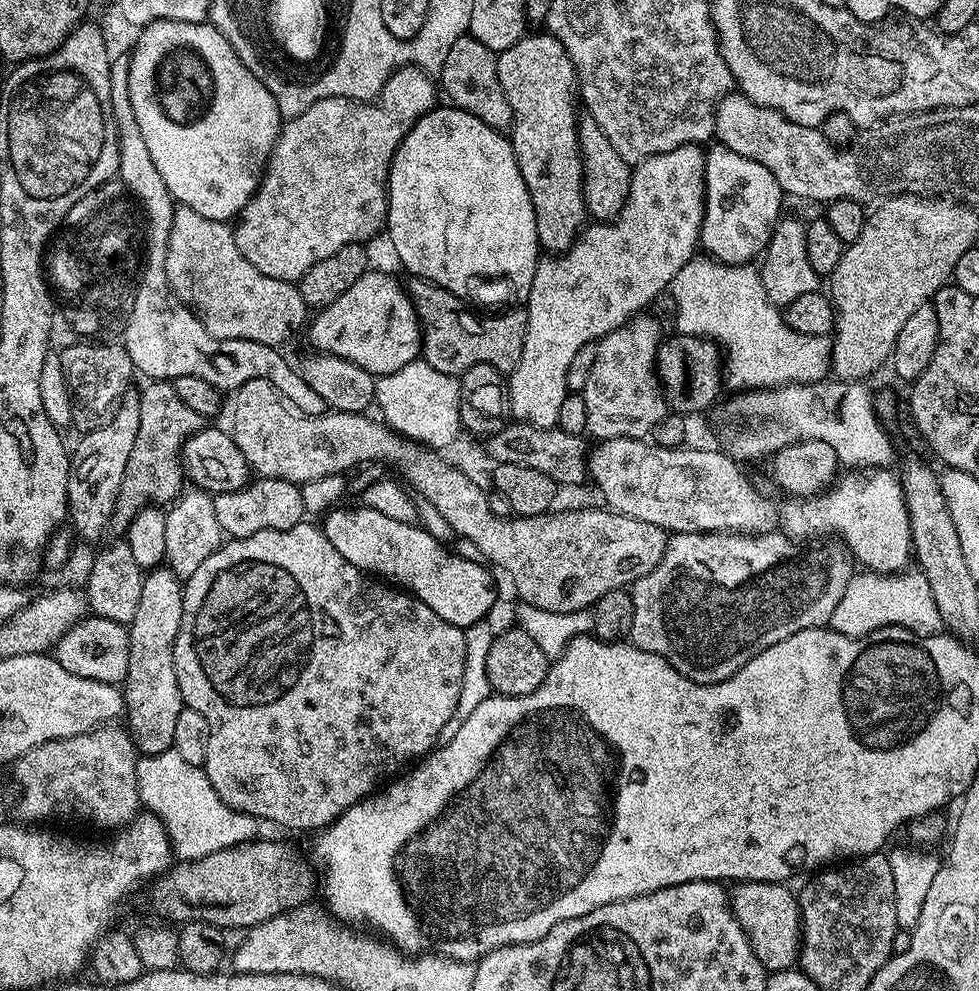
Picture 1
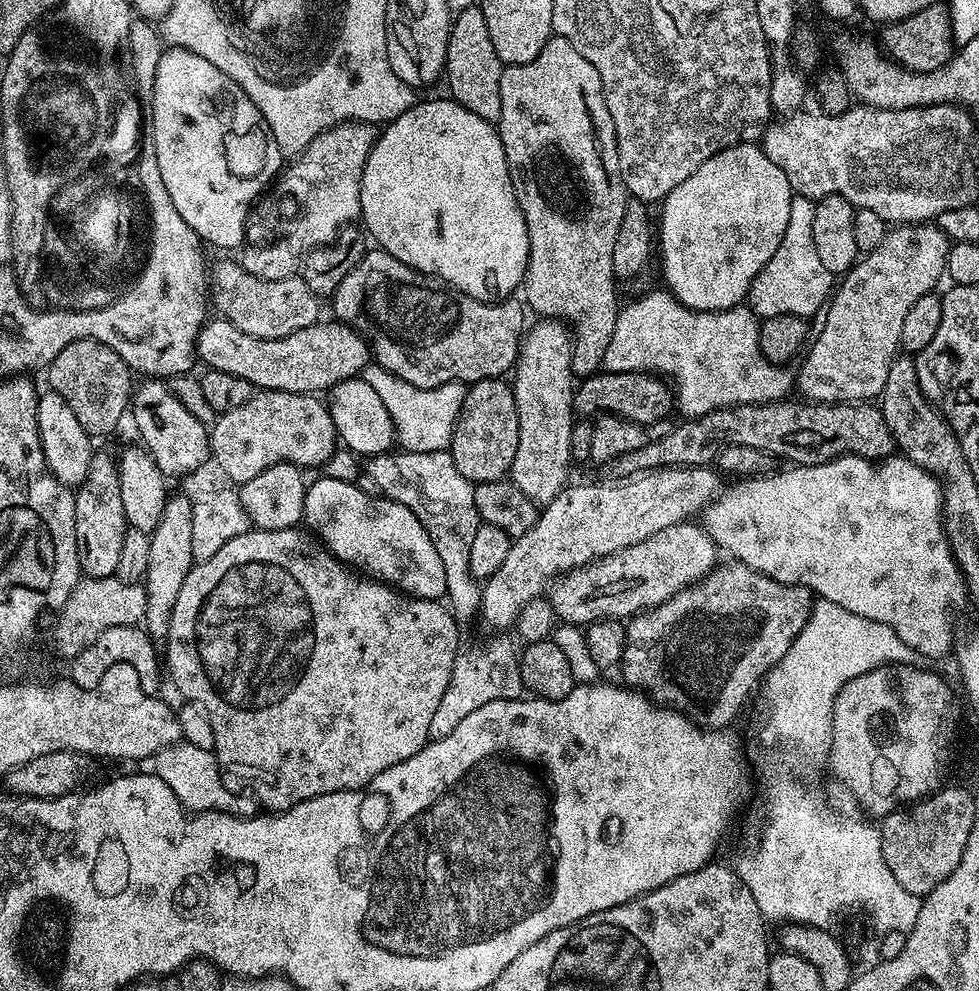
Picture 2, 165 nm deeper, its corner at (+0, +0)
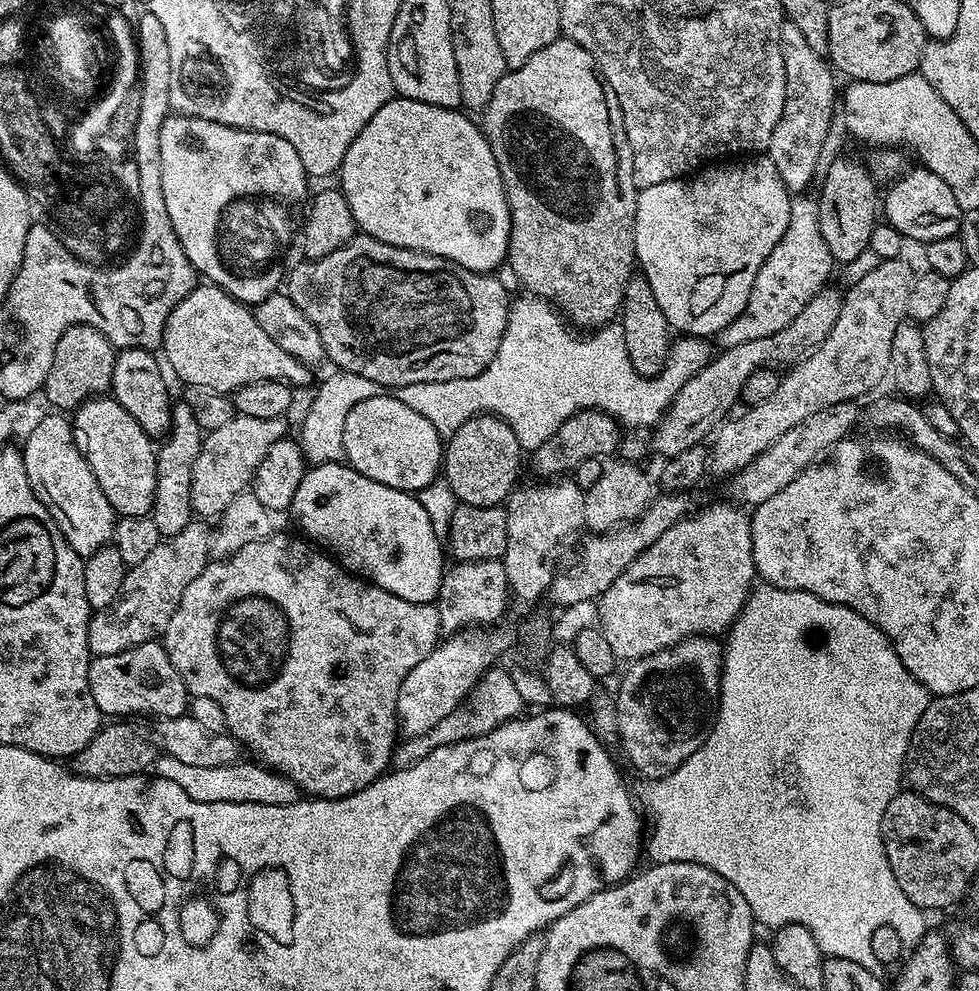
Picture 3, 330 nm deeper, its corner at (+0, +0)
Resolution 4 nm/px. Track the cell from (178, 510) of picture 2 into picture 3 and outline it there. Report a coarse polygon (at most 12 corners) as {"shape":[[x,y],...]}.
{"shape":[[173,403],[156,448],[150,513],[161,537],[194,519],[190,482],[205,435]]}

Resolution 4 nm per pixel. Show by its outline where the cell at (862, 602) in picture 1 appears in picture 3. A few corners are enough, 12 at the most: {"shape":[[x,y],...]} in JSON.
{"shape":[[760,582],[652,864],[879,973],[930,931],[882,842],[931,693]]}

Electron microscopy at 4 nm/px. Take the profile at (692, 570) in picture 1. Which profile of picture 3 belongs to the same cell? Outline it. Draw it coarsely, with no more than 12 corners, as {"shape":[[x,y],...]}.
{"shape":[[690,636],[625,667],[618,744],[648,779],[712,728],[719,639]]}

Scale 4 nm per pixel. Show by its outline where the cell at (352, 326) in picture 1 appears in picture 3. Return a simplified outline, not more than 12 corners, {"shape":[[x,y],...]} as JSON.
{"shape":[[217,284],[170,310],[163,359],[185,385],[299,386],[313,369]]}

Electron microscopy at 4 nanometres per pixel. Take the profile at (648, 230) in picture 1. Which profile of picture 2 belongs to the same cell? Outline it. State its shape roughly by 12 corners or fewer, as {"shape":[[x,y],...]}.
{"shape":[[527,329],[511,381],[510,479],[538,506],[574,464],[572,338]]}

